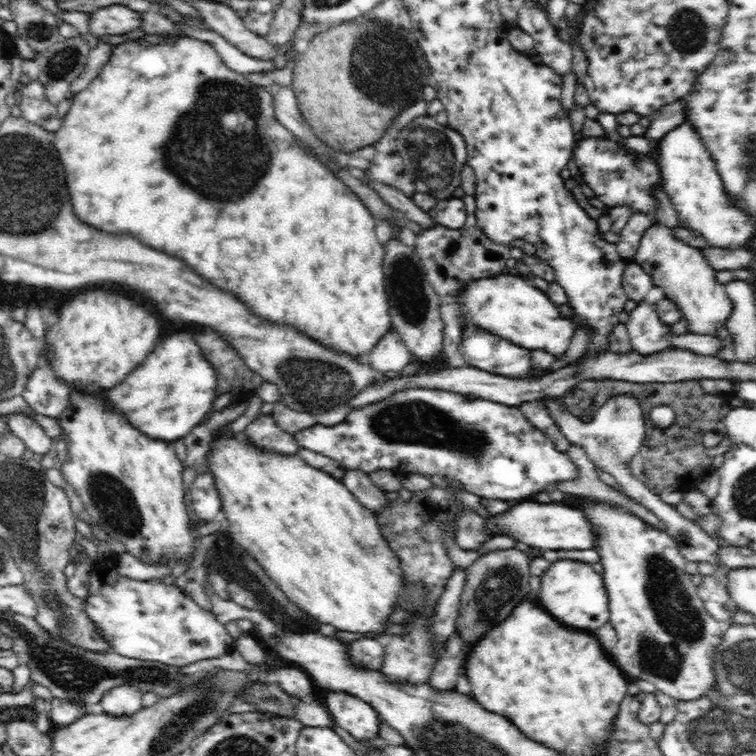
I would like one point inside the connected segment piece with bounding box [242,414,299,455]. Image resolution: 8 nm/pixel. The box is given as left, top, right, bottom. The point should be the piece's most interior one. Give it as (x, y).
(263, 432)

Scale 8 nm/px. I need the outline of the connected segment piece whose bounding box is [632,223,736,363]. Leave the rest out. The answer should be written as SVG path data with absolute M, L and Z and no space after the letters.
M653 223L644 232L632 262L640 265L651 276L654 286L660 286L665 297L680 308L682 319L688 322L688 333L720 337L724 346L716 356L726 363L736 361L731 336L723 327L725 318L734 307L726 295L725 287L716 281L717 270L710 267L710 261L706 259L701 248L695 248L674 238L672 228Z

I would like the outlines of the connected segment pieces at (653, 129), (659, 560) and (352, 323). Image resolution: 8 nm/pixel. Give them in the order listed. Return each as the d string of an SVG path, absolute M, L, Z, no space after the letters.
M678 99L654 111L650 125L643 134L653 144L657 143L670 129L686 121L686 99Z
M584 497L574 498L576 498L576 500L574 500L573 505L580 507L582 511L586 510L586 517L590 518L590 520L596 524L594 529L598 532L594 548L599 553L599 562L604 567L604 572L601 575L604 579L606 592L608 593L609 622L612 623L612 627L614 627L617 634L616 645L612 648L612 654L610 655L614 664L624 672L629 679L643 680L652 683L657 688L660 697L665 697L674 703L678 701L694 701L700 699L704 694L708 694L710 690L714 690L714 685L716 685L715 679L717 678L715 676L715 655L718 653L719 645L724 637L724 625L716 621L706 610L700 595L698 595L698 587L692 583L692 575L685 571L687 560L679 551L678 543L665 530L662 531L648 525L648 523L640 519L640 517L621 507Z
M147 34L144 38L138 40L129 40L121 44L117 44L111 52L109 59L106 61L104 68L100 70L98 76L94 80L90 81L88 88L78 92L72 98L72 105L66 115L63 116L62 126L55 132L56 138L53 140L56 149L58 149L58 155L60 156L61 164L64 164L66 168L66 180L68 180L68 188L70 188L70 196L72 196L72 204L74 204L74 212L78 212L78 218L83 222L86 222L93 228L102 228L102 230L108 230L108 232L128 232L128 235L142 240L144 244L152 246L152 248L158 248L158 250L164 250L166 254L172 254L172 256L178 256L182 258L186 264L190 264L198 274L206 276L206 280L210 282L216 282L220 288L226 288L230 292L234 292L238 298L242 298L246 304L250 304L250 308L254 308L254 312L258 312L258 316L266 320L274 320L272 323L282 323L296 327L300 333L338 351L340 353L346 353L346 355L352 355L356 359L360 359L360 356L364 356L366 360L366 354L370 352L368 348L372 348L378 340L378 336L386 334L391 326L391 318L388 316L388 300L386 300L386 290L384 290L384 274L382 274L382 260L384 260L384 248L385 245L378 242L376 238L376 219L370 212L370 209L366 207L360 198L346 188L346 184L342 184L342 180L332 174L314 154L308 154L300 142L292 136L292 132L288 132L274 114L274 105L272 105L272 94L268 93L266 87L262 85L252 84L246 73L238 73L231 70L224 60L218 55L218 52L212 47L212 44L203 42L194 37L188 35L150 35Z

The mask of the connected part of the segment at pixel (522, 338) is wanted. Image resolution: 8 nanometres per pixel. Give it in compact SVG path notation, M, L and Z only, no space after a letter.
M515 272L498 275L494 278L482 278L464 283L463 289L456 296L462 305L458 321L463 329L466 325L480 327L504 338L522 348L544 350L559 358L568 350L570 340L576 327L570 315L564 317L556 305L542 290L526 283L526 280Z

